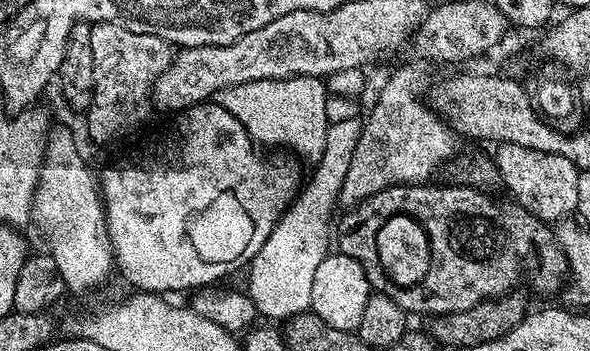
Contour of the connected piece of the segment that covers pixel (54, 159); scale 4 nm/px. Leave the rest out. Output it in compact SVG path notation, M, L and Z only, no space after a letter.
M63 126L54 127L48 133L46 154L31 203L30 223L47 240L48 255L53 257L71 294L81 294L97 287L113 272L114 252L96 179L94 182L91 178L72 132Z

